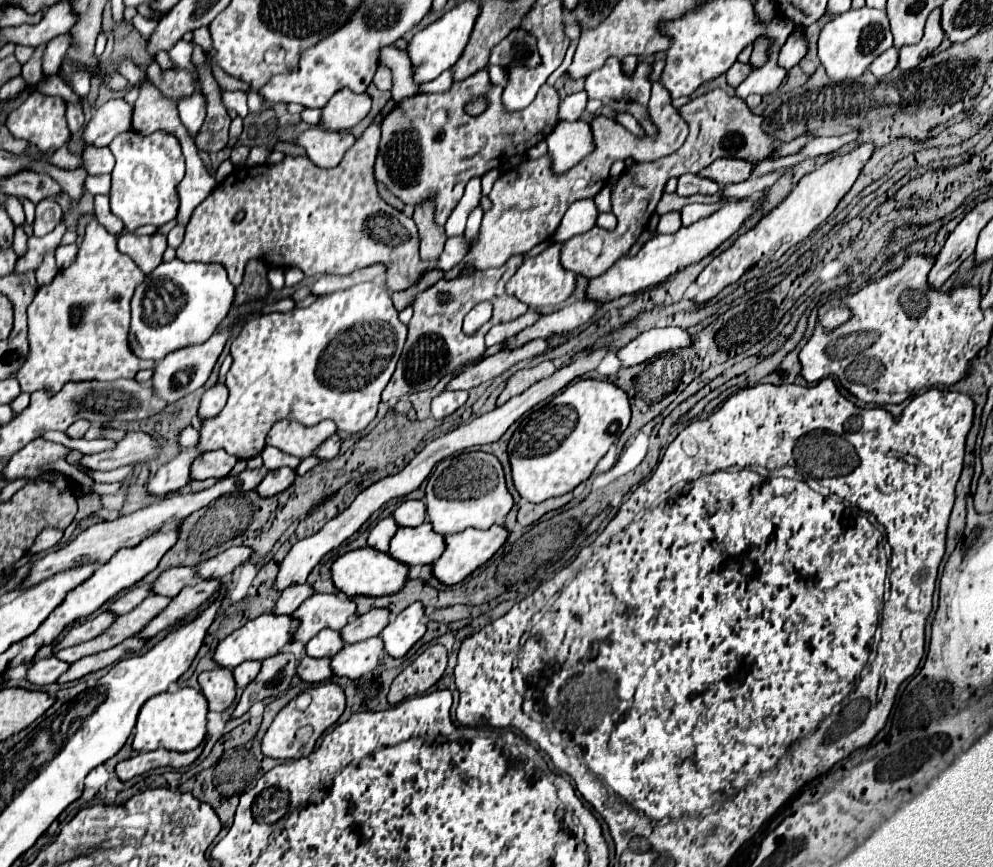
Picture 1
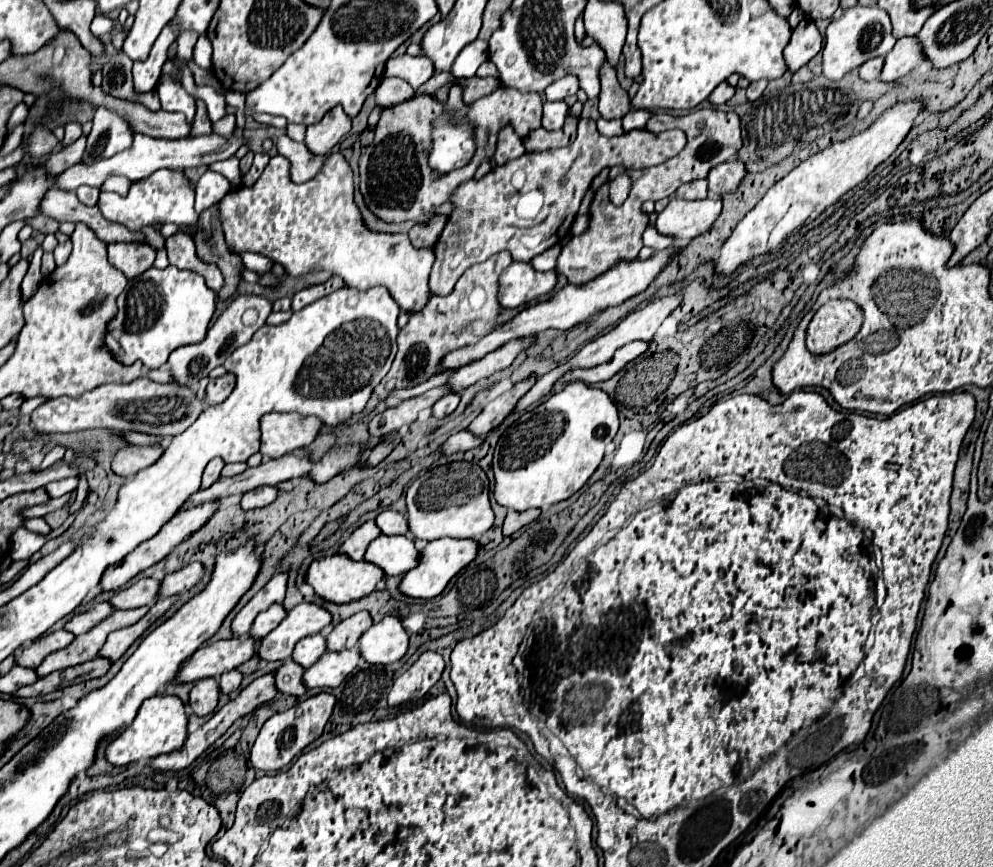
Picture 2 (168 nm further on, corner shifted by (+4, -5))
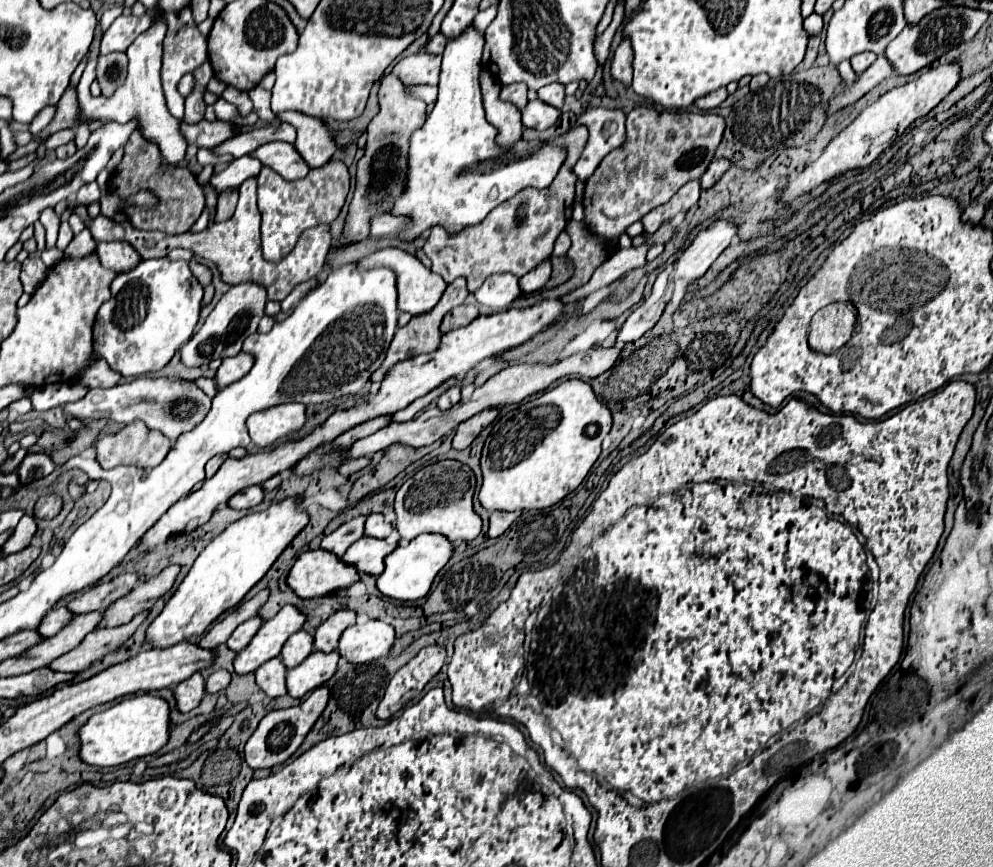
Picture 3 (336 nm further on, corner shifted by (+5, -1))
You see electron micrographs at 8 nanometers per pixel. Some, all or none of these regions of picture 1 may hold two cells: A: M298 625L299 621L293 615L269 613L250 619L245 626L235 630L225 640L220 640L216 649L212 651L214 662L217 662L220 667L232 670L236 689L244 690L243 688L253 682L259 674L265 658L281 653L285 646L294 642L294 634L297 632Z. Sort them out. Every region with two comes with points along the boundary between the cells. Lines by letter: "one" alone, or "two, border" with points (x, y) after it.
A: two, border (261, 661), (242, 661), (232, 670)

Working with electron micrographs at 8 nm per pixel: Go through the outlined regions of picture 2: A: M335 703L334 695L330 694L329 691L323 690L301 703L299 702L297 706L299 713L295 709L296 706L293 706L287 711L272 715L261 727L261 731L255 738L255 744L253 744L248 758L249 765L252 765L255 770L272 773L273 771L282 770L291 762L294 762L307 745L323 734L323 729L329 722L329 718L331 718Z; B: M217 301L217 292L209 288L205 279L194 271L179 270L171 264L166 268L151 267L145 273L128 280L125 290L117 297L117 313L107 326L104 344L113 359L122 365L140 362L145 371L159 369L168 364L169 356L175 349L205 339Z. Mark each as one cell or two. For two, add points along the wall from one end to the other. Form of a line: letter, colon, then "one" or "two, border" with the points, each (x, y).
A: one
B: one

